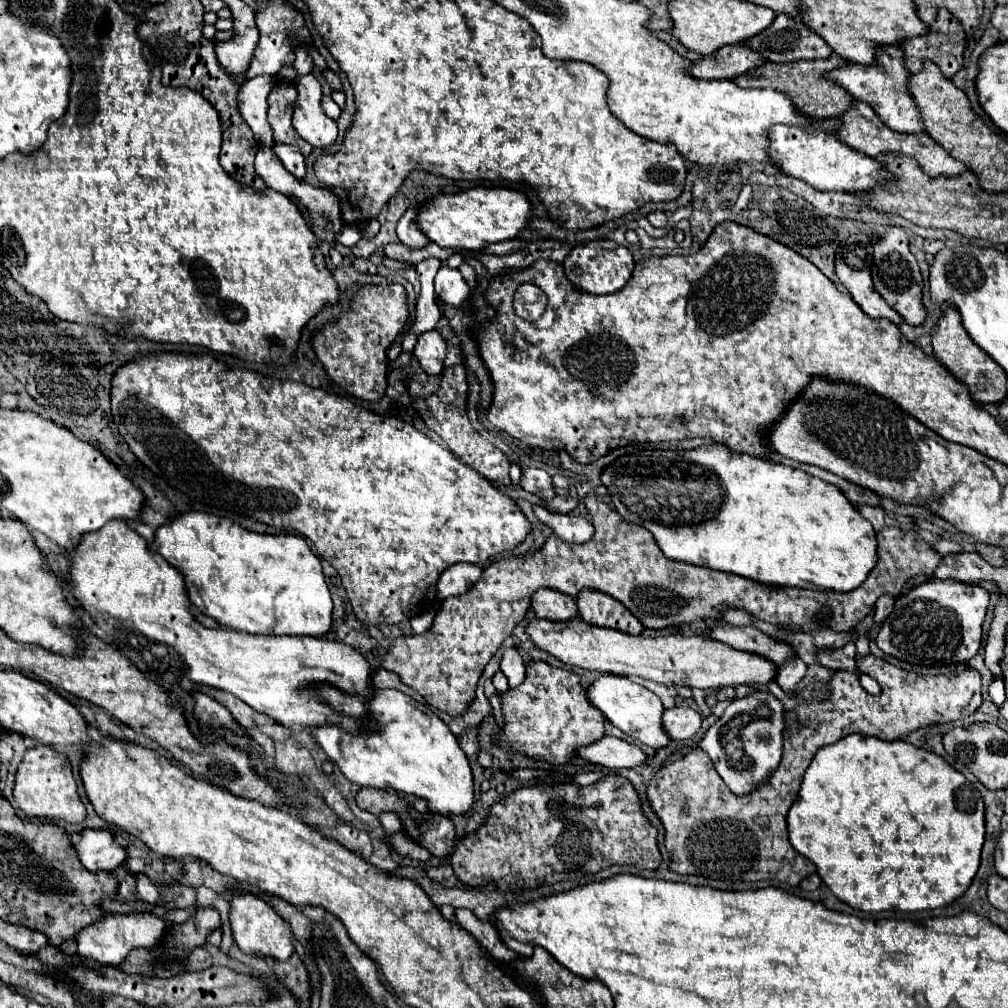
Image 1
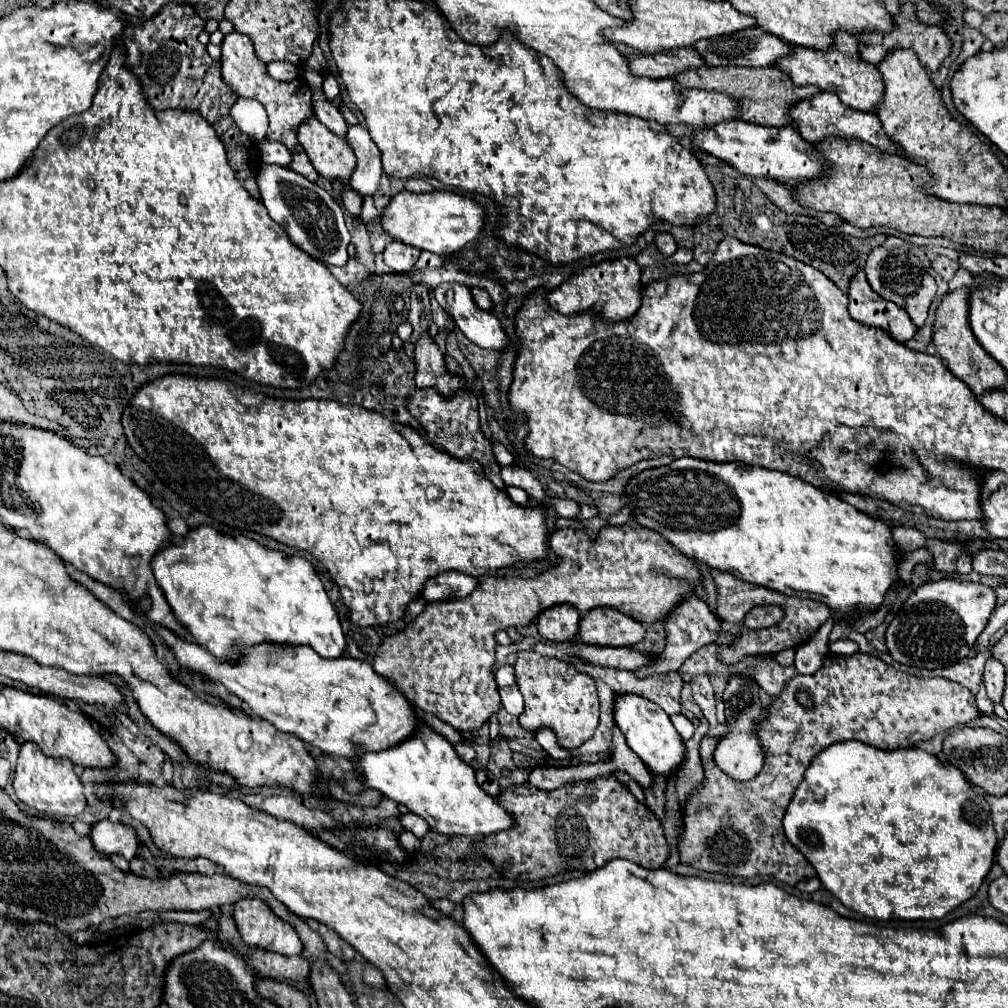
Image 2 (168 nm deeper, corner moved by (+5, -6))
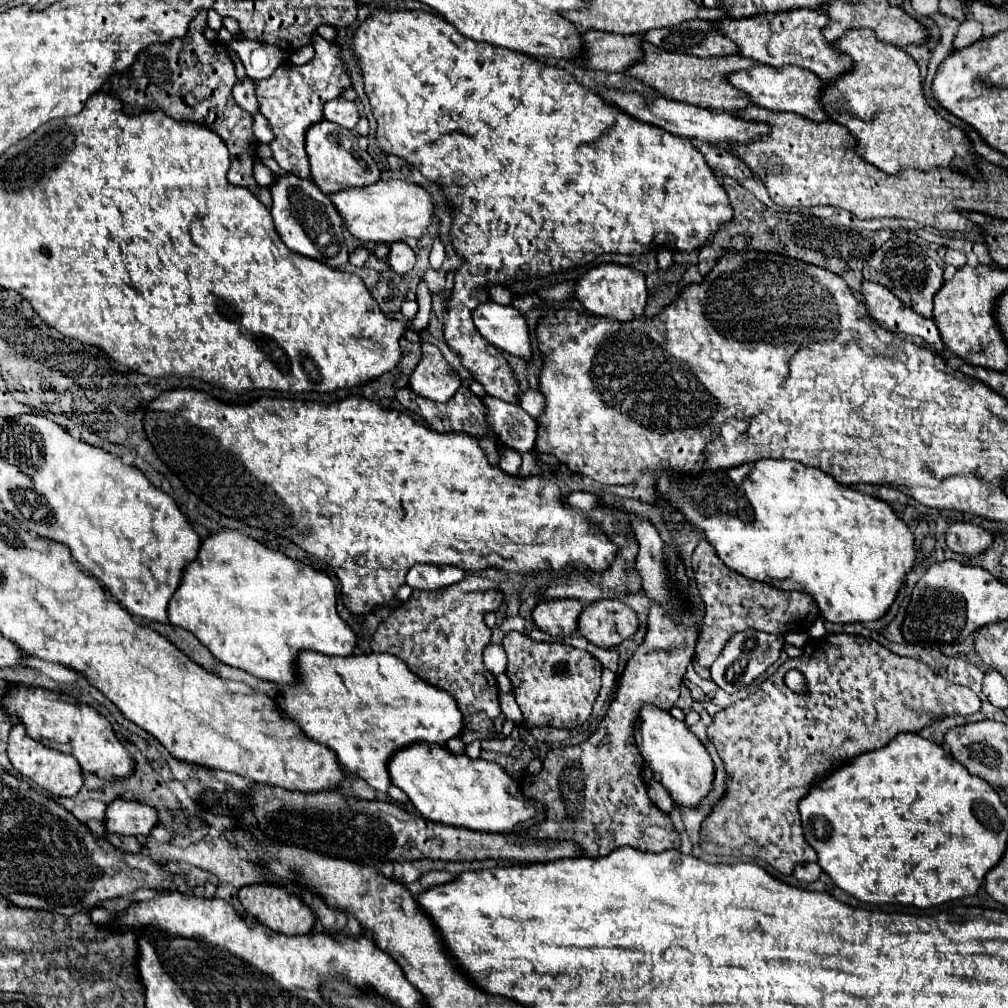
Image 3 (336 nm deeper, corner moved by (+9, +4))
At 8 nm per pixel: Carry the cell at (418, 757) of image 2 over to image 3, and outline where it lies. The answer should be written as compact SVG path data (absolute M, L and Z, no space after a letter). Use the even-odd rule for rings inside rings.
M415 742L415 746L407 746L407 750L399 750L399 754L391 756L387 772L391 784L403 790L415 810L431 822L505 834L529 828L541 822L545 814L539 802L527 800L521 794L517 782L513 782L501 766L481 758L471 760L469 756L457 756L445 746Z

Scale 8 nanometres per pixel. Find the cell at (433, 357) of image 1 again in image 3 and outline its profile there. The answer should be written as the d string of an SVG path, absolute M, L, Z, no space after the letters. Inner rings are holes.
M423 342L421 350L423 358L413 370L409 386L415 394L425 396L433 402L447 402L461 386L461 378L443 358L437 346Z

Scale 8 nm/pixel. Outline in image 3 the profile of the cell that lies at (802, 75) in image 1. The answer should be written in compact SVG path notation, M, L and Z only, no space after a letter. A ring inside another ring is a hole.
M649 42L643 44L643 50L645 50L645 58L641 62L637 62L635 66L631 66L627 70L627 74L653 86L661 96L667 96L667 98L673 98L679 102L687 102L687 104L693 104L699 108L723 110L723 112L731 112L731 114L741 112L751 104L751 98L747 96L747 92L731 86L729 74L759 66L761 62L757 62L753 58L745 58L741 54L721 56L721 58L715 58L715 56L699 58L699 56L659 50L657 46L651 46Z

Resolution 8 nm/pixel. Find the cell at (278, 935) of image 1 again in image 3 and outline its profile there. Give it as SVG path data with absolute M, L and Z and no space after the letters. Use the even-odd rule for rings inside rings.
M269 882L243 886L239 890L239 902L241 902L241 906L245 908L245 912L249 916L253 916L255 920L267 924L267 928L275 930L277 934L303 936L303 934L309 934L313 924L315 924L313 912L305 904L301 904L301 900L297 898L295 892L289 892L285 886L277 886L277 884L269 884Z

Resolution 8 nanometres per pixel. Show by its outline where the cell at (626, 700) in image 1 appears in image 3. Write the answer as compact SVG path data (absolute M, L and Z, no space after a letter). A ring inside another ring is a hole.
M643 704L633 736L643 760L653 770L653 778L669 790L673 802L681 806L697 806L699 800L707 796L713 782L713 760L685 722L679 722L661 708Z

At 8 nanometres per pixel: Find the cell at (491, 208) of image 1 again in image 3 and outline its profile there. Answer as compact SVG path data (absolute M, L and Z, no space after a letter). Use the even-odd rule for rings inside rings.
M379 180L365 188L349 188L331 196L335 208L339 210L349 232L361 242L401 242L405 238L423 238L425 232L433 226L435 204L431 194L413 182L407 180Z

